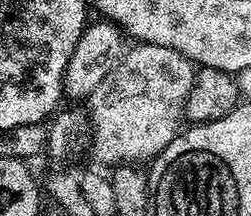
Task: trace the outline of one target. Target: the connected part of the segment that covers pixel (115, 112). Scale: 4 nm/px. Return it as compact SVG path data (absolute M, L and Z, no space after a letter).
M144 42L127 49L118 67L108 75L104 84L100 84L100 88L96 88L96 92L90 94L88 99L90 154L99 162L97 165L113 168L123 164L146 164L157 158L158 153L180 133L180 127L183 125L181 122L184 122L186 112L186 101L195 81L195 63L180 52L176 52L176 48L164 48Z

